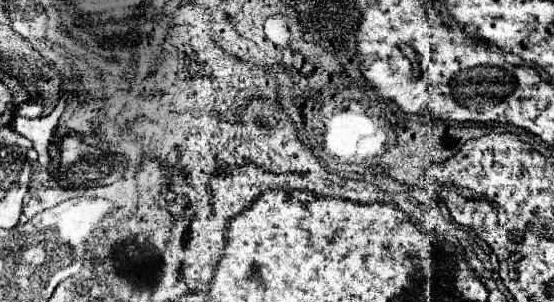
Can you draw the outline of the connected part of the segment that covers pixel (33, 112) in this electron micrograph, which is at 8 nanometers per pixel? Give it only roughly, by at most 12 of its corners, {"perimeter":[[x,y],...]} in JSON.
{"perimeter":[[22,103],[16,117],[36,118],[42,111],[38,103]]}

